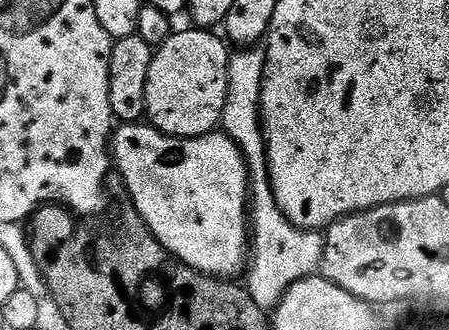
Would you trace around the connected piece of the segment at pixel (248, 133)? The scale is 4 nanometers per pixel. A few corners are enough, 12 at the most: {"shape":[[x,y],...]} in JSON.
{"shape":[[265,51],[229,56],[220,129],[249,167],[247,289],[269,312],[318,273],[324,233],[283,216],[261,133]]}

